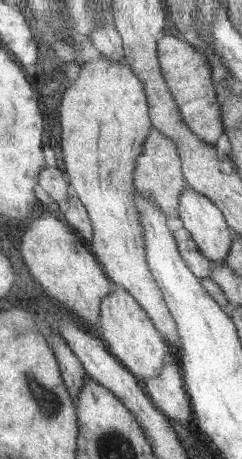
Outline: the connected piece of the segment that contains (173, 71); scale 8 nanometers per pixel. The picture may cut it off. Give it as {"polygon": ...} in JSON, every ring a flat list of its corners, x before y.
{"polygon":[[169,36,161,38,159,42,159,56,161,56,161,68,165,72,165,78,169,82,169,88,173,90,173,96,177,98,177,104,181,108,181,114,185,116,185,122,189,128,199,136,201,142,215,146,219,136,225,132,223,120,219,118,219,104,215,100,217,86,211,78,211,64,207,62,207,56,199,52,195,46,185,42,181,36]]}

